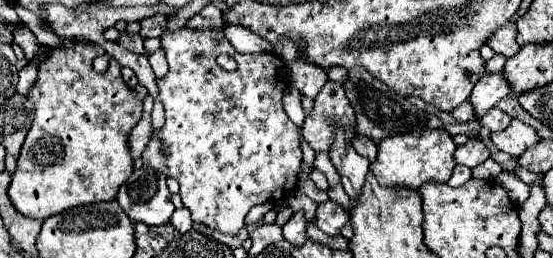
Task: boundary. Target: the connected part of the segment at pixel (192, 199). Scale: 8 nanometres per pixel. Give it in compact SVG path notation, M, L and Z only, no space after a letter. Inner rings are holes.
M165 29L161 35L161 47L169 61L169 73L157 79L159 99L165 107L165 125L153 129L141 161L145 167L153 167L155 171L179 181L179 195L195 223L225 235L237 235L245 227L245 215L253 205L285 199L299 183L303 135L301 127L295 125L283 109L283 95L289 87L287 67L283 59L273 53L237 53L227 41L223 29ZM221 53L227 53L237 61L237 71L227 73L217 65Z

